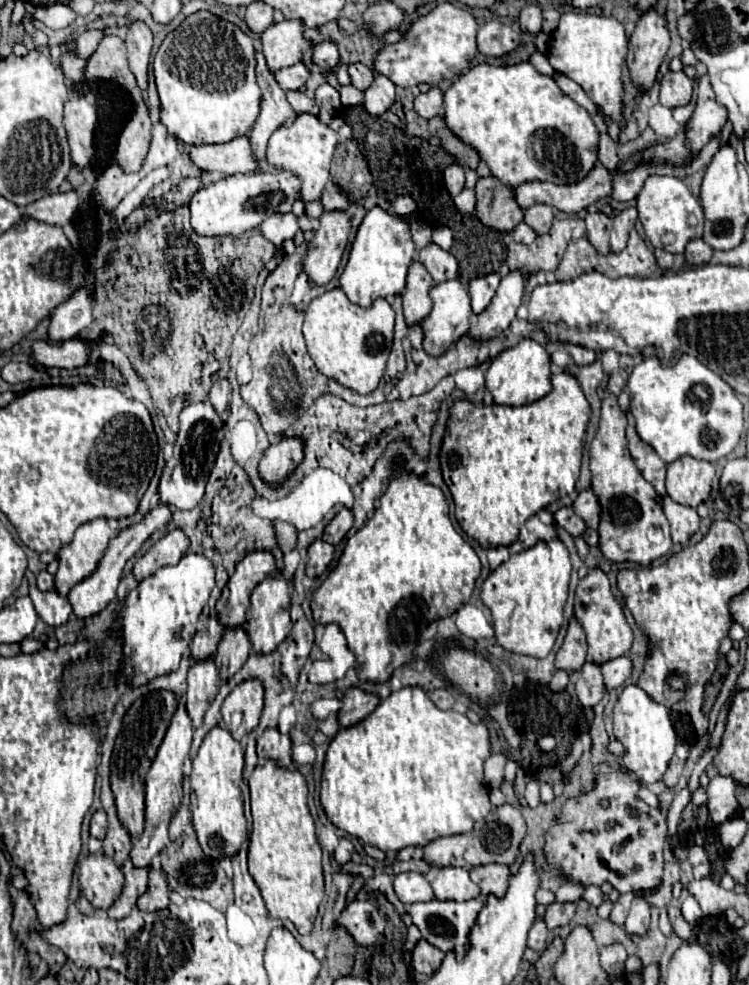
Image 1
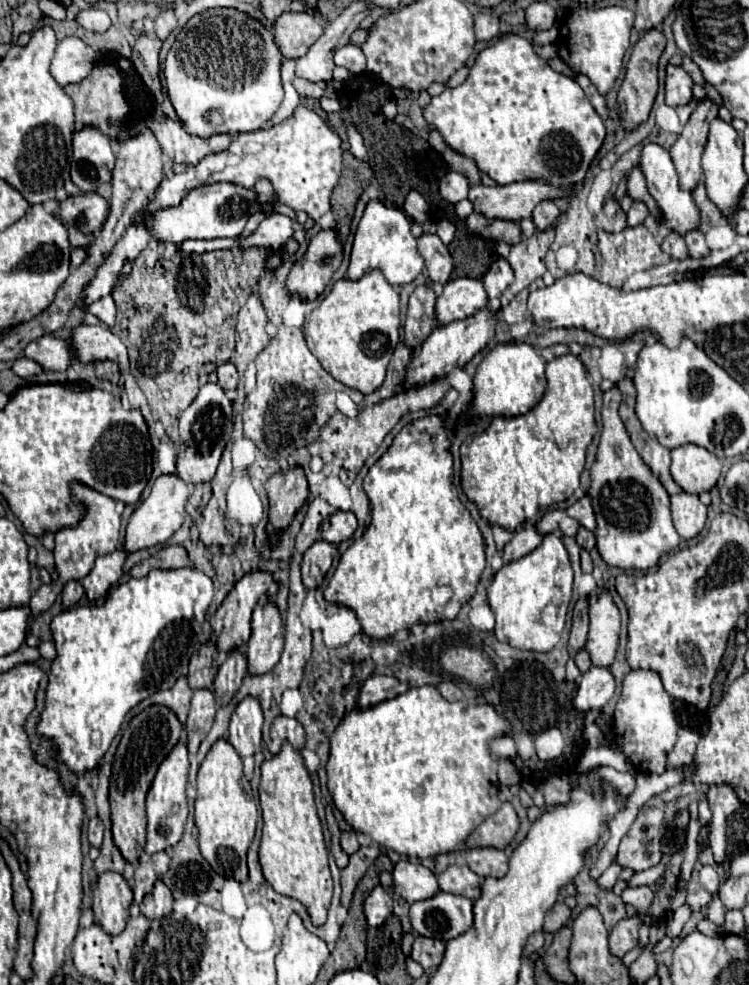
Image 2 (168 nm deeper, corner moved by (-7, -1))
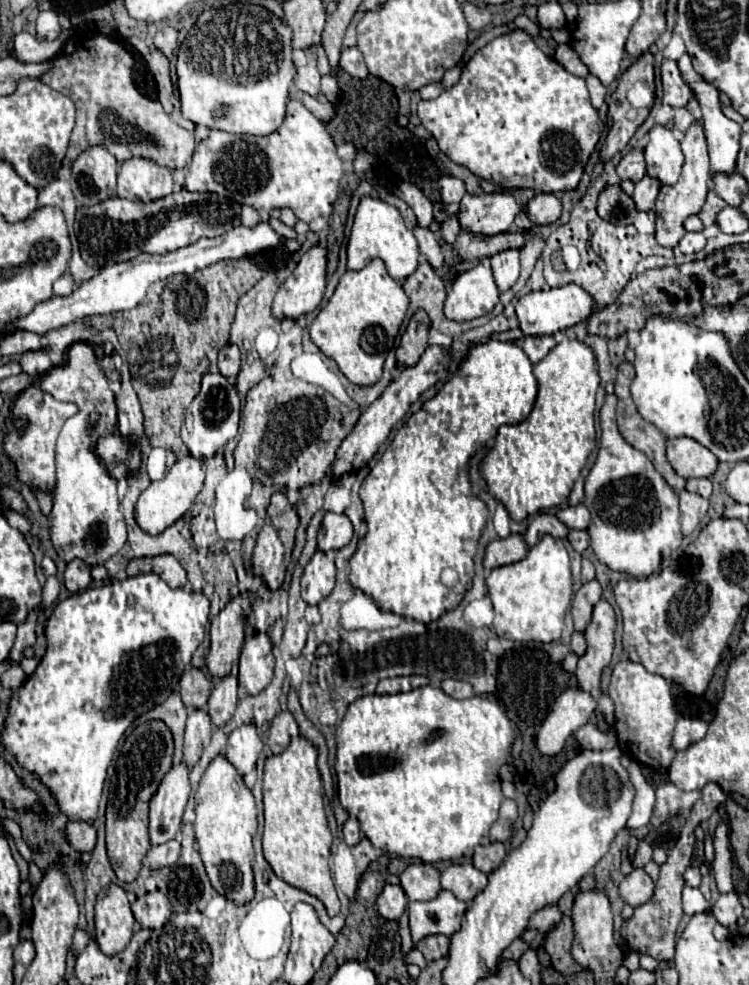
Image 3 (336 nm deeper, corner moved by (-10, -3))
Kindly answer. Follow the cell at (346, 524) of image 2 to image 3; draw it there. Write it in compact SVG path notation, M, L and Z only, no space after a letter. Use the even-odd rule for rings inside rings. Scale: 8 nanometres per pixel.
M326 512L318 530L318 550L330 552L346 546L352 540L352 522L344 514Z

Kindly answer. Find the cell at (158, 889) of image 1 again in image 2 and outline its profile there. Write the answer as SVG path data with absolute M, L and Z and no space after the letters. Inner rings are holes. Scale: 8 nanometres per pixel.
M163 880L155 882L155 888L153 888L151 896L153 896L153 902L143 902L139 906L141 914L145 914L149 920L163 918L163 916L171 914L171 910L173 910L173 896L171 896L171 892L169 892L169 888L165 886Z

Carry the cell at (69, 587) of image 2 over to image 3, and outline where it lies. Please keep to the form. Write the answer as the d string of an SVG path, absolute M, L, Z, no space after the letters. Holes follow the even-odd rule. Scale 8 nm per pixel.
M74 558L72 562L68 562L66 572L64 572L64 584L70 592L82 592L92 584L92 576L90 576L90 568L80 562L78 558Z

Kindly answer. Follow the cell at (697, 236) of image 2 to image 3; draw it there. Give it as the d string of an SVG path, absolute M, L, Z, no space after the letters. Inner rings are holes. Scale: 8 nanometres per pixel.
M688 232L688 234L680 240L678 248L680 248L684 254L696 254L696 252L700 252L700 250L704 248L704 244L706 244L706 236L704 236L702 232Z

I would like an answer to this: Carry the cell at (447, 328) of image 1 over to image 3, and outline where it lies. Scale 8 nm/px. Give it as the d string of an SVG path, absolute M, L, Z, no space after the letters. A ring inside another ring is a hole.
M478 264L472 270L460 274L444 304L444 314L450 320L474 320L488 314L498 302L498 286L492 276L490 264Z

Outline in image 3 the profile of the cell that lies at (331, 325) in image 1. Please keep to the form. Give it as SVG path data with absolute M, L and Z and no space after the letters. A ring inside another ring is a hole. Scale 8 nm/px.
M374 258L362 270L346 270L342 274L332 298L310 326L312 342L338 364L350 382L370 386L382 376L384 358L394 346L408 304L410 300L402 286L388 276L384 262Z

